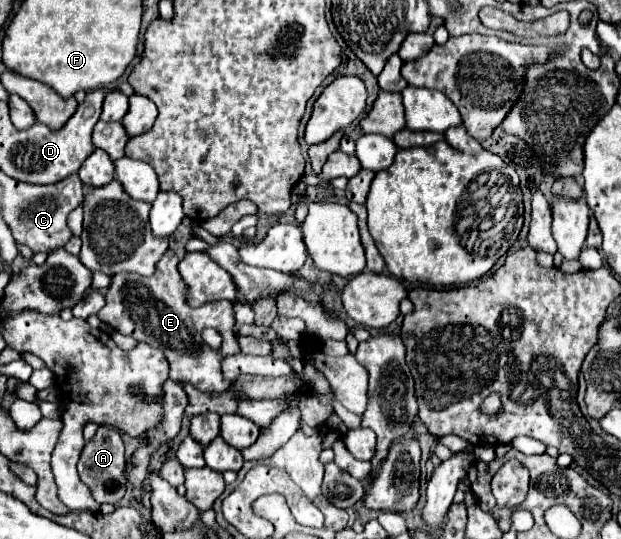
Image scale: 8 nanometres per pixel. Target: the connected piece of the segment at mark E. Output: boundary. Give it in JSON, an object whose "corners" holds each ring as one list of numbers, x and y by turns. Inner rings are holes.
{"corners":[[168,250,168,252,166,252,166,254,164,254,164,256,162,256,162,260,160,260,160,262,158,262,158,264,156,264,156,272,154,272,154,274,152,274,152,276,150,276,150,280,148,280,148,278,142,278,142,276,140,276,140,274,132,274,132,272,122,272,122,274,116,274,116,276,114,276,114,278,112,278,112,286,110,286,110,288,108,288,108,292,106,292,106,306,104,306,104,308,102,308,102,310,100,310,100,312,98,312,98,318,100,318,100,320,102,320,102,322,104,322,104,324,108,324,108,326,112,326,112,328,114,328,114,330,118,330,118,332,122,332,122,334,126,334,126,336,132,336,132,338,136,338,136,340,138,340,138,342,146,342,146,344,150,344,150,346,154,346,154,348,160,348,160,350,162,350,162,352,164,352,164,354,166,354,166,356,168,356,168,364,170,364,170,374,172,374,172,380,174,380,174,382,190,382,190,384,192,384,192,386,198,386,198,390,206,390,206,392,228,392,228,390,230,390,230,388,232,388,232,386,234,386,234,380,226,380,226,378,224,378,224,376,222,376,222,368,220,368,220,364,222,364,222,360,224,360,224,358,226,358,226,356,232,356,232,354,238,354,238,352,240,352,240,346,238,346,238,340,236,340,236,334,234,334,234,306,232,306,232,302,230,302,230,300,216,300,216,302,206,302,206,304,204,304,204,306,200,306,200,308,194,308,194,306,190,306,190,304,188,304,188,300,186,300,186,296,188,296,188,286,186,286,186,284,184,284,184,280,182,280,182,276,180,276,180,272,178,272,178,262,180,262,180,260,178,260,178,256,176,256,176,254,174,254,174,252,172,252,172,250],[146,280,148,280,148,282,150,282,150,284,148,284,148,286,146,286],[142,284,144,284,144,286,146,286,146,288,148,288,148,292,150,292,150,300,148,300,148,296,138,296,138,292,136,292,136,286,142,286],[204,328,216,328,216,330,218,330,218,332,220,332,220,336,222,336,222,346,220,346,220,348,218,348,218,350,214,350,214,348,210,348,210,346,206,346,206,344,204,344,204,342,202,342,202,330,204,330]]}

